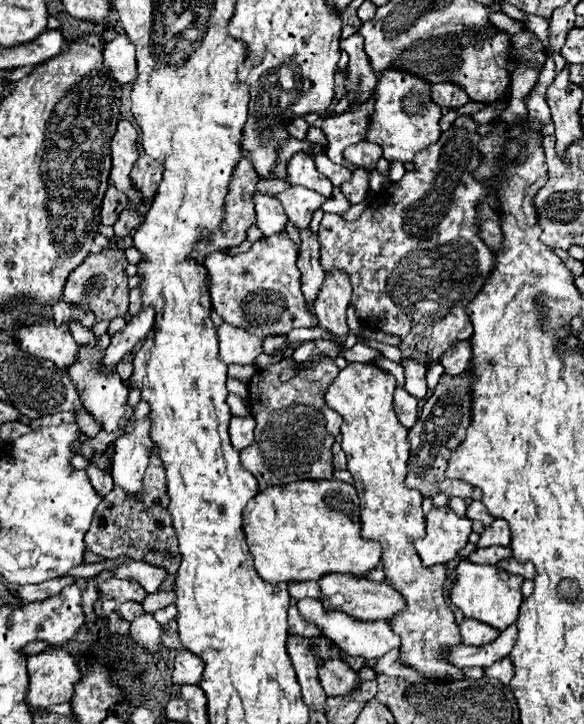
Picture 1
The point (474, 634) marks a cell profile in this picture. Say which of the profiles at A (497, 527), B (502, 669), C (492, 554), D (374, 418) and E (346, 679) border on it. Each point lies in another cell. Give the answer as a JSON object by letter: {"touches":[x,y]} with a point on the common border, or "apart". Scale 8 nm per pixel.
{"A":"apart","B":"apart","C":"apart","D":{"touches":[459,634]},"E":"apart"}

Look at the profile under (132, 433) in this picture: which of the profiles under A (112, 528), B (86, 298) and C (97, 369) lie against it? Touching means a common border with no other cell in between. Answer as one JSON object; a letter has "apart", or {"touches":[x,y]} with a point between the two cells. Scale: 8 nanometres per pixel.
{"A":{"touches":[135,491]},"B":"apart","C":{"touches":[124,429]}}

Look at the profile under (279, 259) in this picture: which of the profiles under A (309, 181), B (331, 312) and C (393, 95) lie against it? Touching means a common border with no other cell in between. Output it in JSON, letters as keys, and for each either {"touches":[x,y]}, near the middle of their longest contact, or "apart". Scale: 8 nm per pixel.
{"A":"apart","B":{"touches":[315,314]},"C":"apart"}

